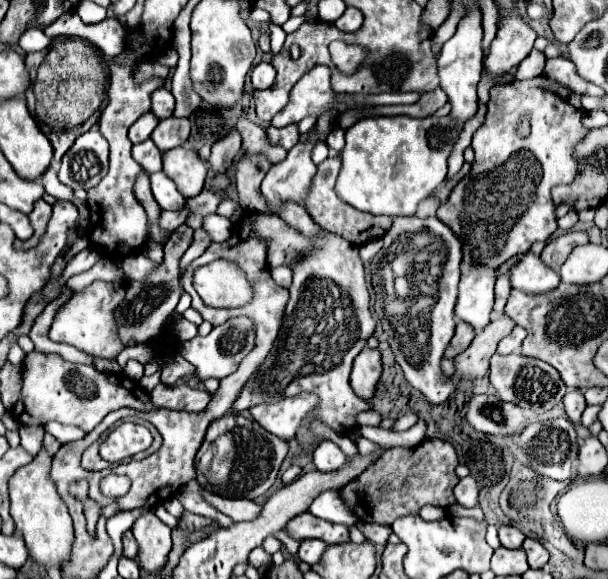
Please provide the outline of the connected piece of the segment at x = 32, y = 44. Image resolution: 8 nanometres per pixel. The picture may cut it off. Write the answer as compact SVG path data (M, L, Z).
M24 32L22 40L18 42L26 52L36 52L36 50L44 50L50 46L52 40L36 40L36 36L30 36L30 32Z

